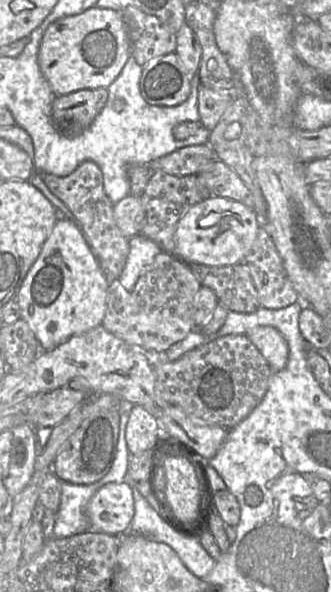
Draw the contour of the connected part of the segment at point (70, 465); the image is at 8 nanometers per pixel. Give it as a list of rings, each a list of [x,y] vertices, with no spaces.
[[[118,409],[99,410],[85,419],[58,452],[53,472],[60,481],[87,485],[102,479],[110,470],[116,455],[120,415]]]

